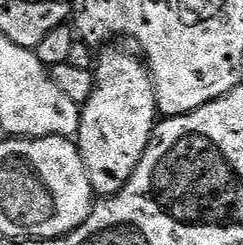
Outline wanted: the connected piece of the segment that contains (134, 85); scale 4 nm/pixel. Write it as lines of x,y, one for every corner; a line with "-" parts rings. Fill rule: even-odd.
118,46
107,47
102,50
107,50
107,52
102,52
99,56
97,53
96,63
92,68
95,79
94,93
87,98
85,104
81,105
82,117
76,137
80,158
84,160
84,166
88,172
88,182
92,186
95,197
98,198
114,196
120,190
124,190
140,158
144,158
146,147
150,144
154,133
154,125
159,119
154,83
150,81
150,71
133,51
132,53
125,52
122,48
114,47

